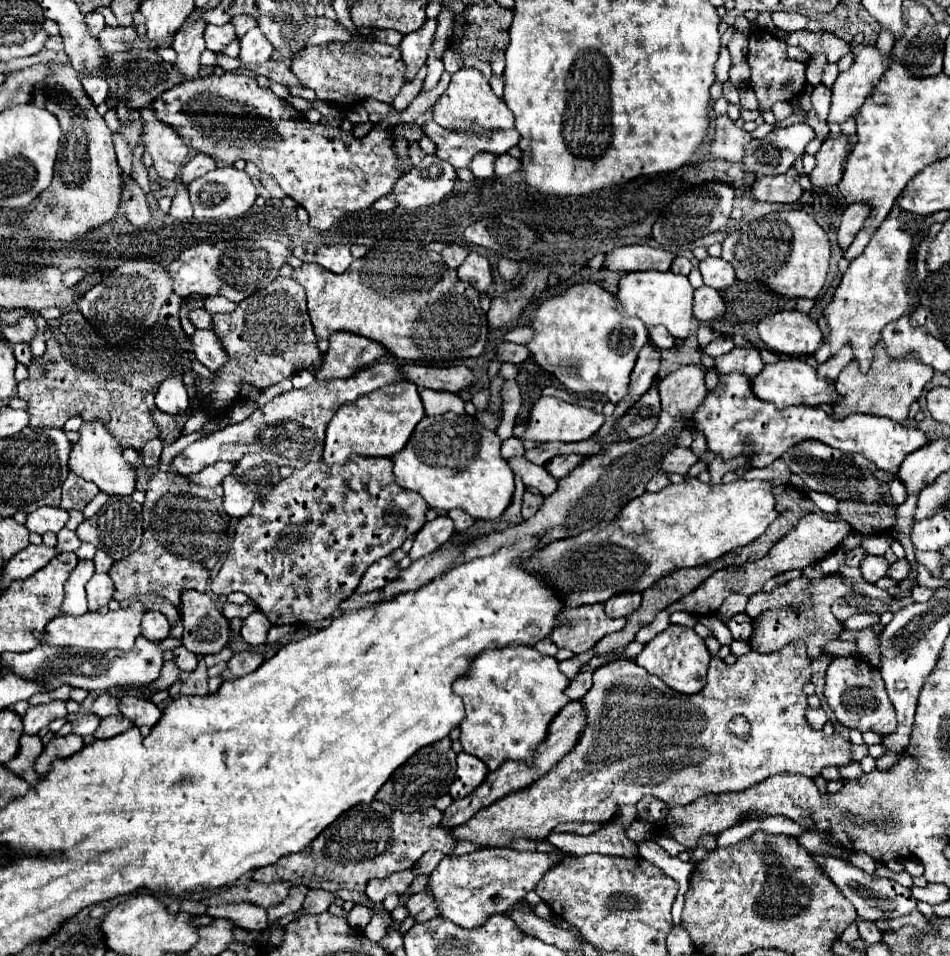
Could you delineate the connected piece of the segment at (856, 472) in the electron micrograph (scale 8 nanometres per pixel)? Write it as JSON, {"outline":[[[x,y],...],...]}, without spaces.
{"outline":[[[817,440],[799,442],[799,444],[791,446],[791,450],[787,450],[781,458],[787,462],[787,466],[793,474],[799,474],[805,480],[805,484],[811,490],[831,494],[837,500],[865,502],[867,506],[871,506],[871,504],[883,506],[885,504],[883,490],[887,490],[887,486],[891,486],[891,482],[895,478],[891,474],[885,474],[883,470],[877,470],[877,466],[873,466],[873,462],[869,462],[863,454],[845,454],[843,450],[831,448]]]}

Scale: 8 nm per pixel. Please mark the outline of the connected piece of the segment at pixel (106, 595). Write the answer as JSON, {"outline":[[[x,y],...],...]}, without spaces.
{"outline":[[[93,574],[93,578],[87,582],[87,600],[89,610],[99,610],[101,606],[107,606],[113,598],[115,586],[113,580],[107,574]]]}

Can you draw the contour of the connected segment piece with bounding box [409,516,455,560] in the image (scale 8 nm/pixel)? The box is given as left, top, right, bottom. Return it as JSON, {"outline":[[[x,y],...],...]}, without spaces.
{"outline":[[[437,516],[433,522],[427,522],[417,534],[413,548],[409,550],[409,556],[413,560],[437,550],[441,544],[445,544],[453,534],[453,522],[447,516]]]}

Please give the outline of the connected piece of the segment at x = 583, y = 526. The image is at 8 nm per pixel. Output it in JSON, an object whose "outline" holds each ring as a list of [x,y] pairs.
{"outline":[[[681,366],[679,370],[671,372],[665,380],[659,382],[663,410],[661,410],[659,422],[651,434],[641,436],[637,440],[615,440],[609,444],[609,448],[605,452],[587,456],[569,476],[559,480],[559,488],[551,496],[545,498],[543,506],[539,508],[539,512],[533,518],[525,520],[519,526],[513,526],[503,532],[495,532],[495,534],[475,540],[469,548],[465,548],[465,552],[457,558],[455,564],[469,562],[477,556],[493,554],[497,548],[519,542],[525,536],[535,536],[541,530],[547,530],[547,534],[539,542],[541,546],[545,546],[555,540],[577,536],[585,530],[591,530],[595,524],[615,520],[617,514],[623,510],[623,506],[627,502],[631,502],[633,498],[641,496],[645,492],[645,484],[655,474],[661,472],[663,454],[675,448],[677,436],[683,430],[685,422],[691,418],[695,408],[699,404],[703,404],[703,400],[707,396],[703,376],[705,376],[705,372],[697,366]]]}

